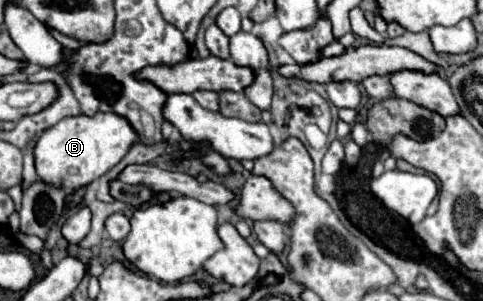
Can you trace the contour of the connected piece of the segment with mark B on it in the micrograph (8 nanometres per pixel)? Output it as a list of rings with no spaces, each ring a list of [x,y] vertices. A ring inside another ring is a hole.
[[[98,112],[92,118],[84,114],[64,118],[44,130],[38,140],[40,142],[36,142],[34,146],[34,166],[38,178],[50,186],[72,192],[104,176],[114,164],[118,164],[136,142],[136,134],[126,118],[118,114]]]

